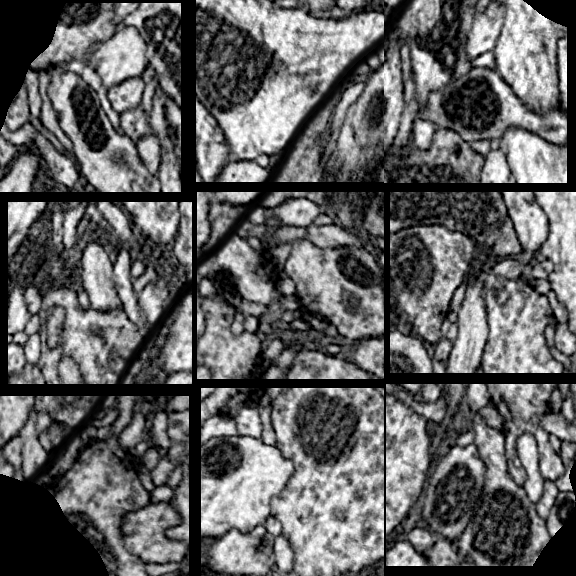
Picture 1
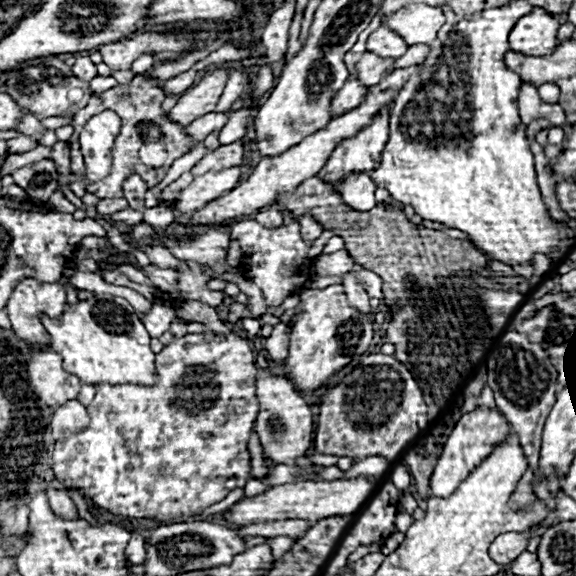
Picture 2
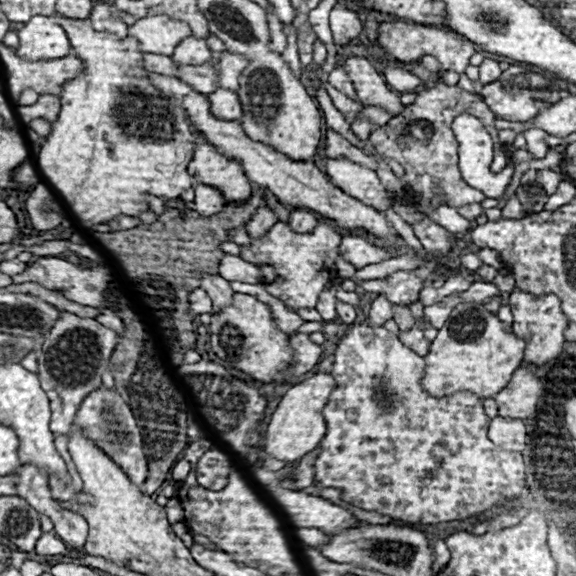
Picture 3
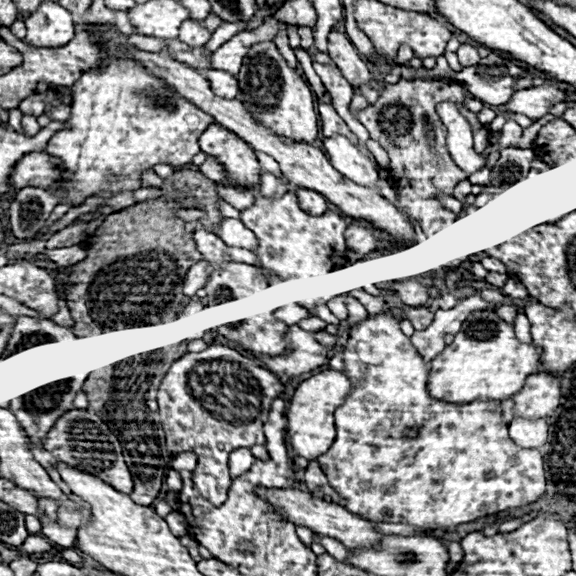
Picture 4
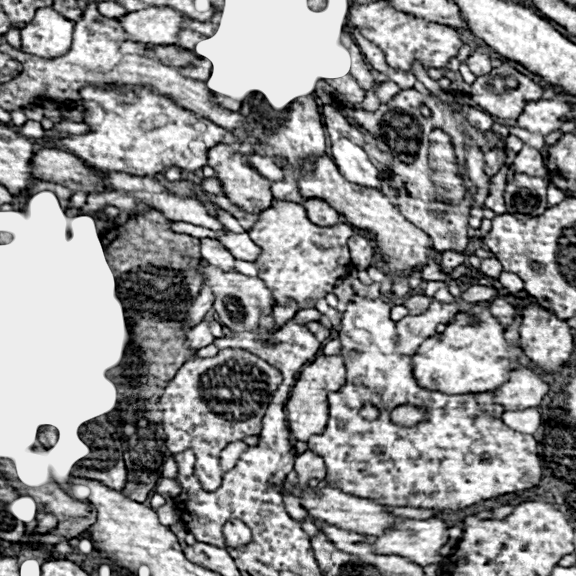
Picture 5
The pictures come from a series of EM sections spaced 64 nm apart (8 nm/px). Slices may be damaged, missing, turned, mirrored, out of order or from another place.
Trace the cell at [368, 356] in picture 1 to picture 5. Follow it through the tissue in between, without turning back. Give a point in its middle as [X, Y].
[307, 411]

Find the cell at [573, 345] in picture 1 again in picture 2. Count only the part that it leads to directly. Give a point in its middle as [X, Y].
[362, 569]

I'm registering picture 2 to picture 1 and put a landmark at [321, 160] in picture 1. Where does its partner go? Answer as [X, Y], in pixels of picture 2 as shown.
[414, 276]

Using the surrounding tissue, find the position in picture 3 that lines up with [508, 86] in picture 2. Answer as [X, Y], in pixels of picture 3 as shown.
[68, 91]

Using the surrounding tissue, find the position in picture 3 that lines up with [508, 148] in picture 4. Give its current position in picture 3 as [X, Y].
[530, 168]

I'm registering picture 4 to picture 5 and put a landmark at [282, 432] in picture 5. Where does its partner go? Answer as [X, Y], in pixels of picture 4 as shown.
[285, 442]

